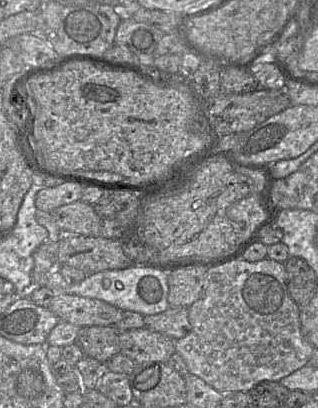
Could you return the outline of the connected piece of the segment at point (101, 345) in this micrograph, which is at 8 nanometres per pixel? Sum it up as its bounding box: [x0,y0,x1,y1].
[76,326,119,363]

